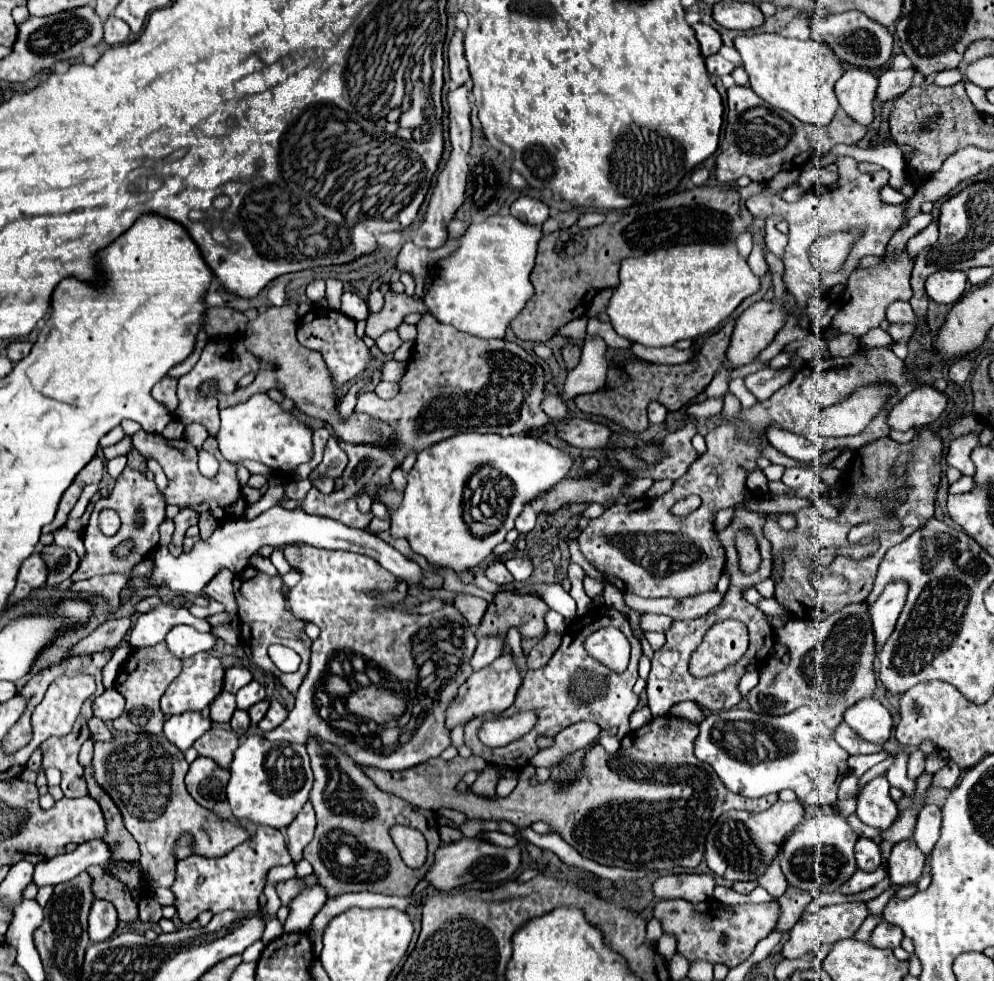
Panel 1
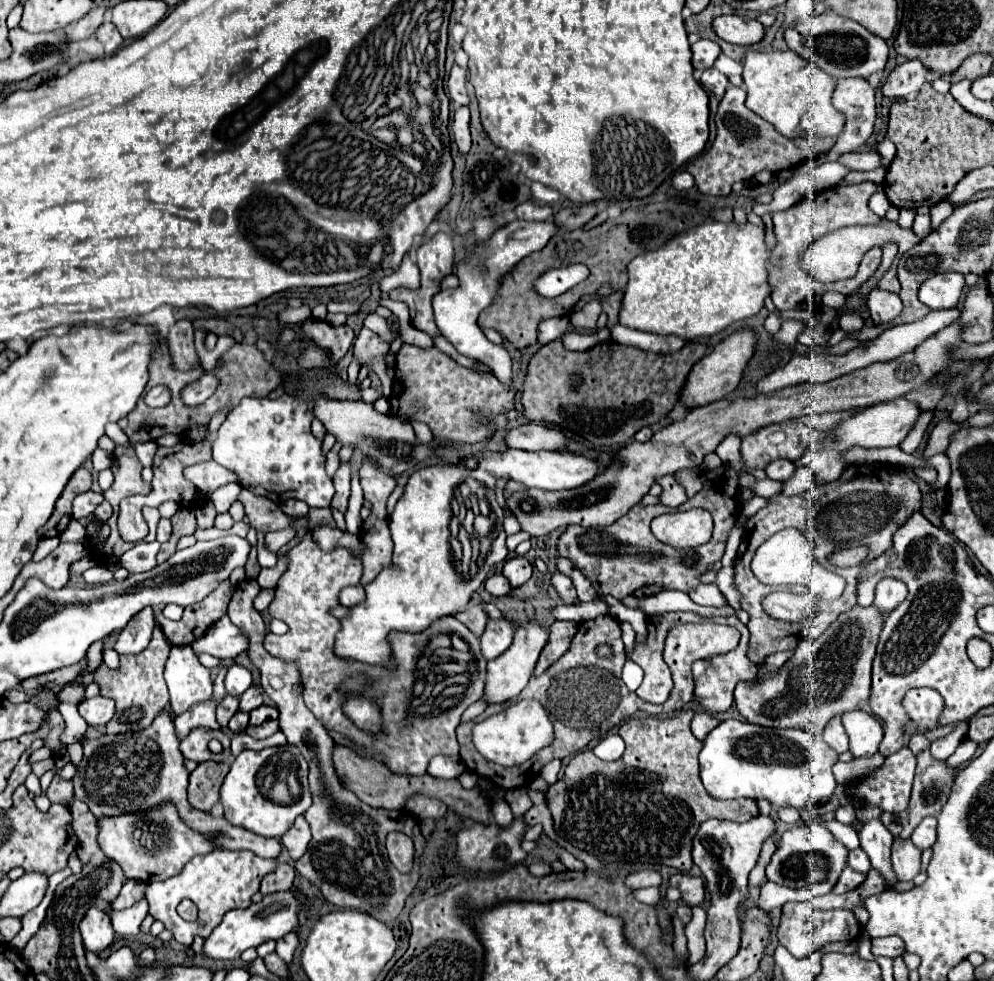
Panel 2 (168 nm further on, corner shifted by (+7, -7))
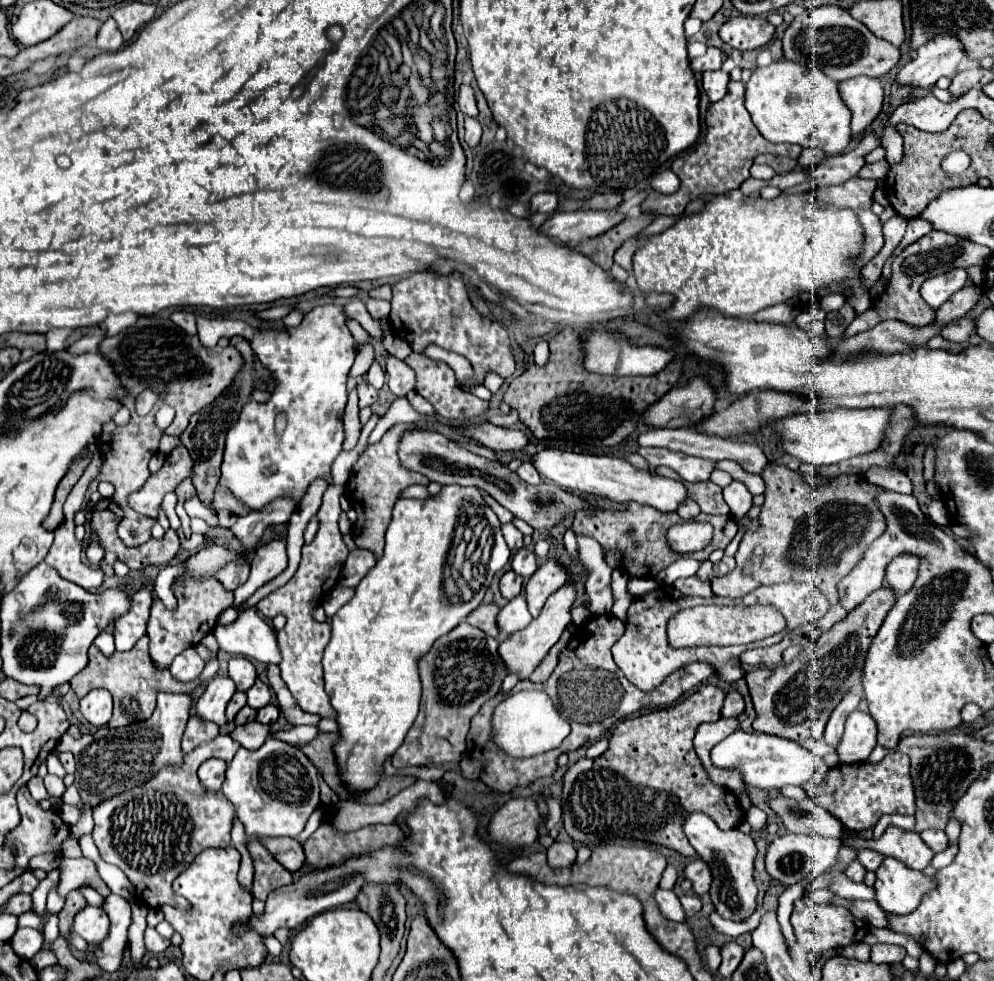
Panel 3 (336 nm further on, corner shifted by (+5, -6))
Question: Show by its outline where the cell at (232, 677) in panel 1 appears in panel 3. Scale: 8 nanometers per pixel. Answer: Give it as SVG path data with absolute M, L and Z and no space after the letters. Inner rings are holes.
M233 657L229 661L229 677L235 681L237 691L247 691L257 679L253 663L245 657Z

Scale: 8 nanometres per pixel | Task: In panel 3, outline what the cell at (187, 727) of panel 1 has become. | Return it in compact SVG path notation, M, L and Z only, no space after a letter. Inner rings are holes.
M213 677L205 691L197 697L195 701L195 713L197 717L205 719L205 721L213 721L219 727L227 723L225 719L225 707L229 703L229 699L235 693L235 683L229 677Z

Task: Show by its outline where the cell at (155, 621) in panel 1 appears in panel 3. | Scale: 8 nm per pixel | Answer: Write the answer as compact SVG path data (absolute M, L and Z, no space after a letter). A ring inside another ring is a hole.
M147 585L145 589L137 591L133 595L133 607L131 613L125 613L123 617L119 617L119 621L115 621L115 647L117 651L129 651L135 647L135 643L145 635L147 629L147 621L151 615L151 585Z

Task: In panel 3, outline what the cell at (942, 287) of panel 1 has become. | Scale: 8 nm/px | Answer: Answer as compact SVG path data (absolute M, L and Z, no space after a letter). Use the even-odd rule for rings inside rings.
M951 269L943 275L931 277L921 285L921 297L933 307L939 309L945 301L951 299L953 293L963 289L967 285L967 271L963 269Z

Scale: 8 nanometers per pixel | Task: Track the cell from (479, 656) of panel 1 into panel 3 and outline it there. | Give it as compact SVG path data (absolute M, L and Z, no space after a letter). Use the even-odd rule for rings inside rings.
M519 595L515 599L511 599L505 607L501 607L499 615L497 615L497 625L499 625L499 641L507 639L509 635L513 635L515 631L521 631L523 627L527 627L531 623L531 613L527 611L527 603L525 597Z

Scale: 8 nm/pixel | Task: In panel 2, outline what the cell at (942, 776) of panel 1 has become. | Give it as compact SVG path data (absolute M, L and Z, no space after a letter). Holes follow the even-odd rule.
M963 740L959 746L957 746L957 750L947 758L947 762L951 762L951 766L955 768L959 768L959 766L963 766L963 764L967 764L971 758L973 758L973 754L975 754L975 750L977 750L977 742L973 742L973 740Z

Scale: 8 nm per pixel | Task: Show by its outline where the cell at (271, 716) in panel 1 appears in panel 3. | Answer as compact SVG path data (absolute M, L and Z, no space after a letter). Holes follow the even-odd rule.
M257 721L235 727L235 731L231 733L231 737L239 741L239 745L245 749L259 749L269 735L271 735L271 725L263 725Z

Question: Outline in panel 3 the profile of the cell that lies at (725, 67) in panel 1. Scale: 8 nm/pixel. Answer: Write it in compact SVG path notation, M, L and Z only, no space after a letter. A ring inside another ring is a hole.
M705 71L703 73L703 89L709 95L709 101L715 103L727 95L729 75L725 71Z

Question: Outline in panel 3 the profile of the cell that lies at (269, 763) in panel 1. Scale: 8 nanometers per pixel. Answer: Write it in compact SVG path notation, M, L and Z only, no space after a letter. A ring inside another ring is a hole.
M273 737L255 751L237 751L221 791L235 805L235 815L245 825L245 833L259 837L297 837L319 805L319 781L311 759L295 745Z

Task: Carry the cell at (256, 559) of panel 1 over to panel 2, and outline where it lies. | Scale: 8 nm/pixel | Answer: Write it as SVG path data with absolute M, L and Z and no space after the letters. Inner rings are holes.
M283 552L283 554L279 556L279 562L277 562L275 568L263 568L263 570L261 570L261 574L257 576L259 586L261 586L261 588L275 588L277 580L279 580L281 574L285 572L285 566L287 566L287 554Z

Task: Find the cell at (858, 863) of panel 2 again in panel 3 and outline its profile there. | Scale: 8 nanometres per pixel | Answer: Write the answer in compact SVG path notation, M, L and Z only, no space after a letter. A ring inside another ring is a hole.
M863 849L863 851L859 851L859 855L857 855L857 861L867 869L867 871L875 871L879 865L881 865L881 853L877 853L877 851L871 851L871 849Z

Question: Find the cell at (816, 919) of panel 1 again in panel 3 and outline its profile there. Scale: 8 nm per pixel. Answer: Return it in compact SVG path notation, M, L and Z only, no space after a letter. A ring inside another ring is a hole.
M807 899L795 901L795 909L791 913L791 925L795 929L795 937L801 943L801 947L813 955L821 955L827 949L841 949L841 947L859 943L869 931L869 925L853 917L853 913L847 907L837 907L837 905L821 907Z

